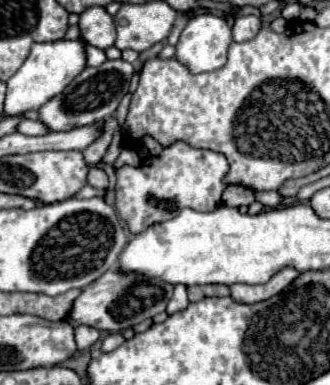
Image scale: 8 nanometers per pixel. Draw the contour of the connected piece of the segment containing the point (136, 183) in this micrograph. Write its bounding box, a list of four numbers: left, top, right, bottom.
[115,140,229,232]

